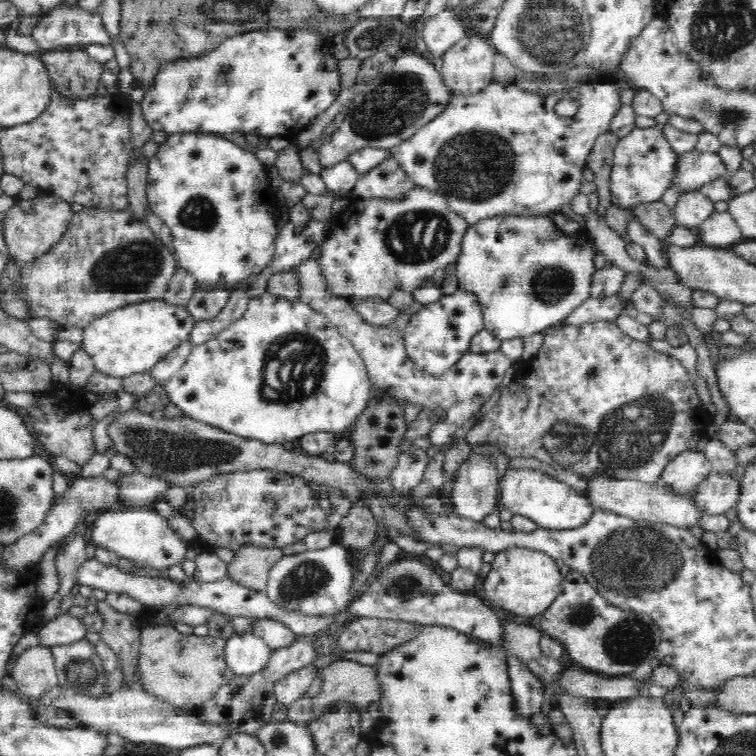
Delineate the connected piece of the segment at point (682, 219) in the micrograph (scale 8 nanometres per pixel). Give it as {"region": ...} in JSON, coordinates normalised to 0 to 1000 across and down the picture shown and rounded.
{"region":[[[921,254],[921,257],[910,257],[905,262],[898,262],[889,283],[894,298],[919,308],[929,296],[937,294],[947,283],[947,278],[944,270],[934,259]]]}

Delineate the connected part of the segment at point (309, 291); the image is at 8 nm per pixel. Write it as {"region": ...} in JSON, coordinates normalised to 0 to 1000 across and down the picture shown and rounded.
{"region":[[[414,341],[386,357],[393,361],[399,377],[398,399],[426,414],[434,429],[460,448],[479,472],[492,512],[484,541],[493,541],[505,533],[521,533],[526,538],[545,534],[556,540],[556,550],[569,554],[566,582],[574,590],[587,591],[598,586],[615,558],[632,548],[653,516],[664,508],[669,492],[677,487],[680,478],[661,464],[646,468],[619,466],[585,495],[566,495],[538,470],[536,431],[508,434],[488,427],[463,399],[439,390],[427,352]]]}

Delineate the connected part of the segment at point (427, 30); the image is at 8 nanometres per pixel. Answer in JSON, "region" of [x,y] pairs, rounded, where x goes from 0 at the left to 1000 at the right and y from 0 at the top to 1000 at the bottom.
{"region":[[[590,13],[570,22],[556,41],[560,69],[573,71],[574,75],[587,74],[616,48],[616,36],[611,28]]]}

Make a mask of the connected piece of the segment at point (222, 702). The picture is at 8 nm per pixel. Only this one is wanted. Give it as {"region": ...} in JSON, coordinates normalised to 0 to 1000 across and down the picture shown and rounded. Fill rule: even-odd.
{"region":[[[397,843],[394,852],[381,857],[381,860],[370,860],[370,862],[360,864],[360,870],[354,876],[354,881],[341,892],[333,896],[312,897],[302,905],[294,907],[286,921],[275,926],[263,939],[254,942],[262,950],[262,956],[272,956],[278,962],[288,962],[299,970],[299,976],[308,971],[331,972],[339,975],[344,964],[353,962],[353,958],[360,955],[360,944],[362,944],[362,934],[365,926],[362,923],[361,910],[370,899],[402,886],[402,884],[413,881],[413,877],[419,872],[413,849],[418,843]]]}

